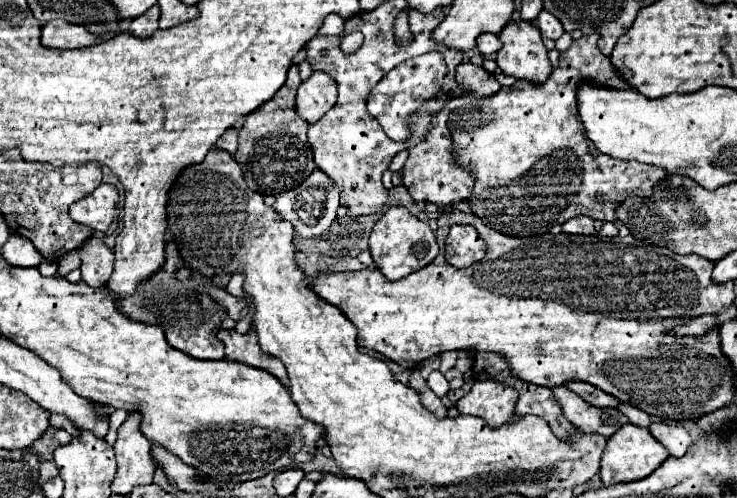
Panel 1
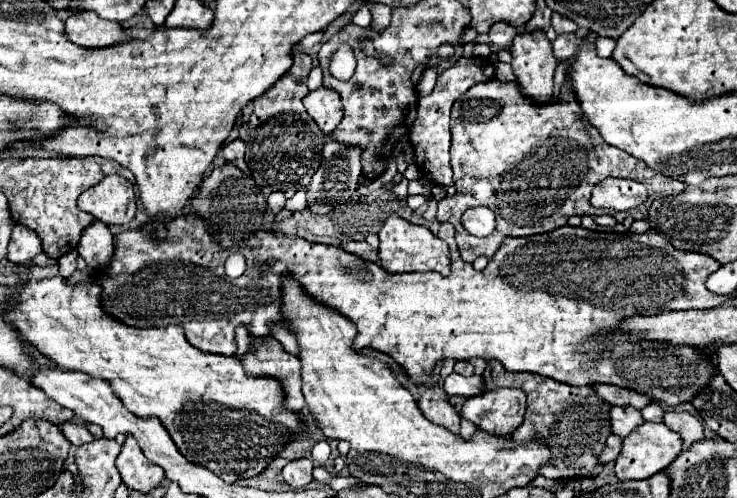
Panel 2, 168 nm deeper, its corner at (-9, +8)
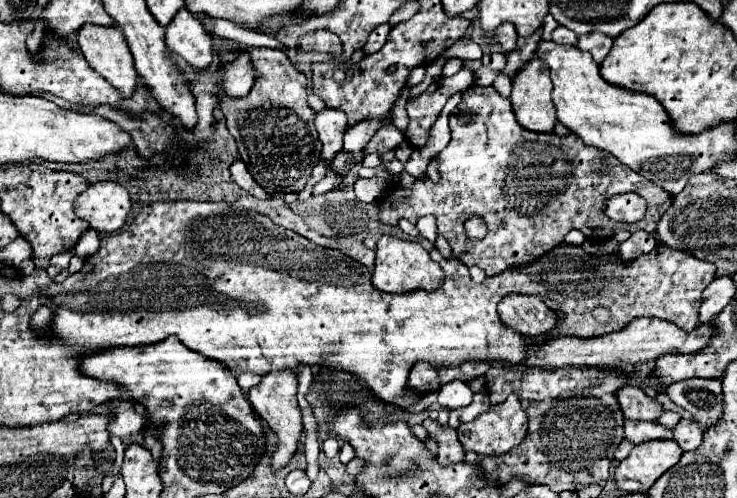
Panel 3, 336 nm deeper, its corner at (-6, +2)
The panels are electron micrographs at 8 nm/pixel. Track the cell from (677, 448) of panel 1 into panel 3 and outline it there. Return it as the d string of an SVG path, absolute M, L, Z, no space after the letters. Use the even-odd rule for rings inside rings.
M681 420L675 428L675 442L687 452L687 450L695 450L701 444L703 438L703 428L697 426L697 422L693 420Z

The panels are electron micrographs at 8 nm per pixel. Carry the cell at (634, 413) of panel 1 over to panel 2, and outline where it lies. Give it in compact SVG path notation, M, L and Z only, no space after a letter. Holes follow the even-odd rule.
M650 402L646 408L642 408L642 416L644 420L650 420L650 422L662 422L662 406L658 402Z

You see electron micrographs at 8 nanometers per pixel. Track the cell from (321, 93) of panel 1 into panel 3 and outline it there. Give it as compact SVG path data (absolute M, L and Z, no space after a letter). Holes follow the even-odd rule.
M327 108L323 112L317 112L315 128L317 128L319 140L323 144L321 156L323 156L323 160L331 162L335 158L335 154L341 152L341 138L347 130L345 112L335 110L335 108Z

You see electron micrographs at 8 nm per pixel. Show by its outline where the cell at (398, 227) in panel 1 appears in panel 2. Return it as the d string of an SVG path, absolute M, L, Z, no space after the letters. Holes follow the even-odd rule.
M392 214L382 230L378 232L380 238L380 266L386 272L428 272L436 270L442 276L448 276L450 272L450 250L444 240L440 240L436 234L432 234L426 226L412 224L404 220L398 214Z

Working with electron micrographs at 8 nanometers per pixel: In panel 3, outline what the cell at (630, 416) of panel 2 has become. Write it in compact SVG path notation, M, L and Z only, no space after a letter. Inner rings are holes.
M625 420L625 438L633 444L641 444L647 440L671 440L673 430L661 426L659 422L633 422Z

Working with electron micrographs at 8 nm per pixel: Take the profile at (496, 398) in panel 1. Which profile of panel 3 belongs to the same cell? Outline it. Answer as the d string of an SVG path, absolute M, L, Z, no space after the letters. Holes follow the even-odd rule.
M511 394L507 398L507 402L493 406L489 412L481 414L473 422L463 424L457 430L457 434L459 434L459 440L461 440L465 450L471 450L471 452L481 454L481 456L501 456L501 454L507 454L509 450L513 450L515 446L519 446L523 442L523 438L527 434L527 414L521 408L517 396Z

